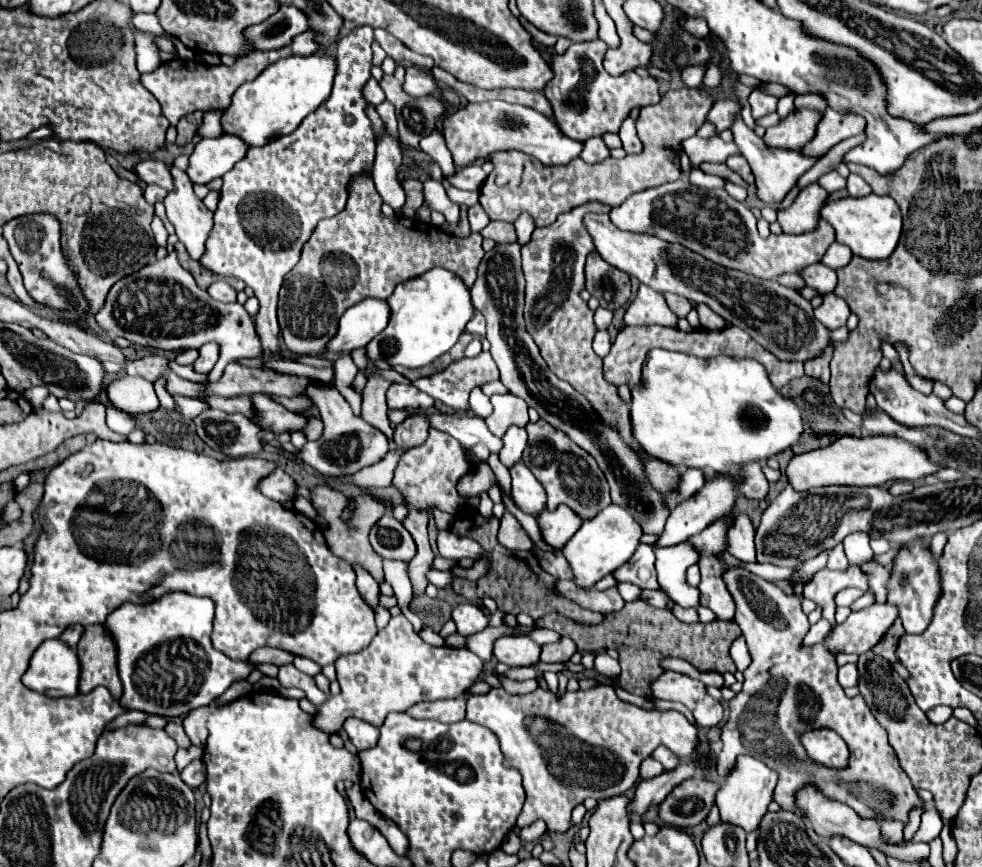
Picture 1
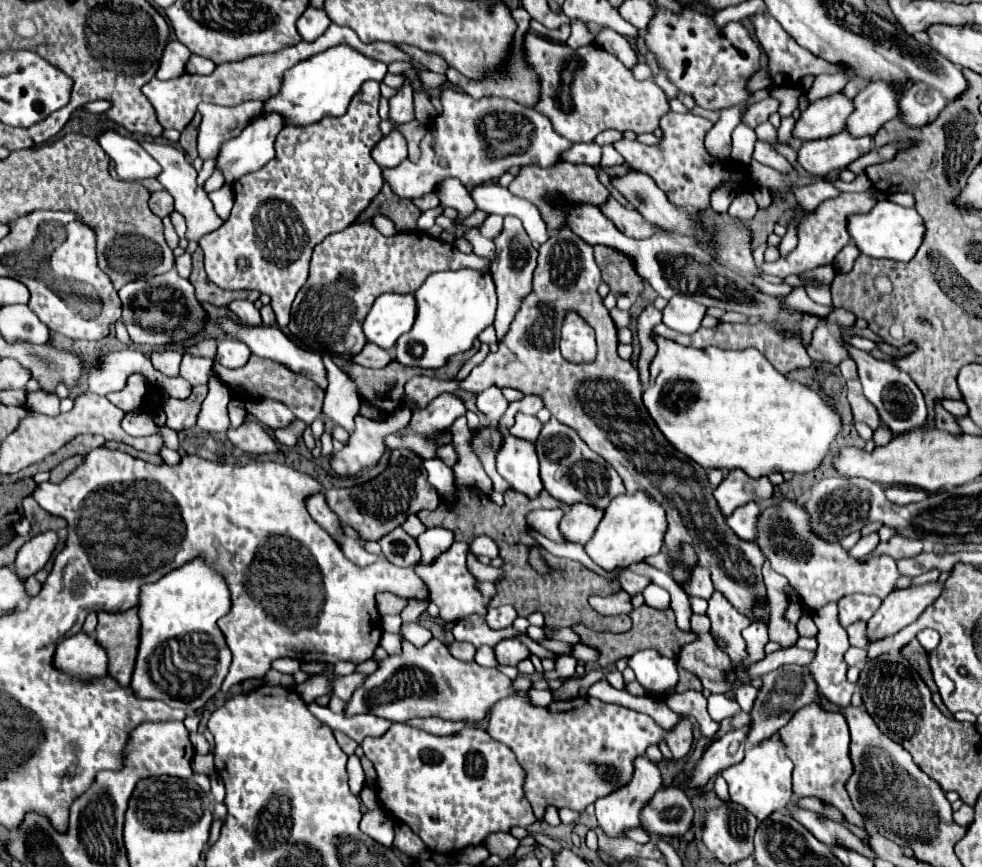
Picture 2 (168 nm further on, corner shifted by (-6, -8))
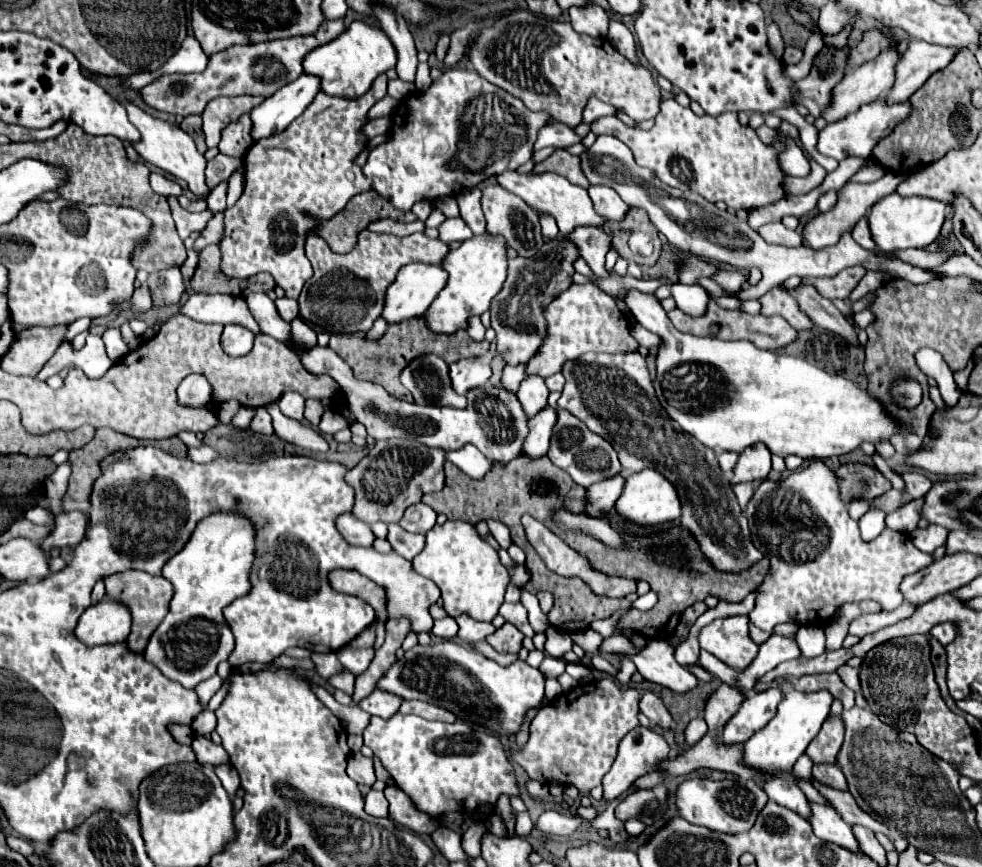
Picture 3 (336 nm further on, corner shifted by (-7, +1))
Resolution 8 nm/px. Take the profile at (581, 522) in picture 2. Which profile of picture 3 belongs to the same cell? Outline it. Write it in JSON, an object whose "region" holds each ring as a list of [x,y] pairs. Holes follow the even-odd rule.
{"region":[[[617,473],[615,477],[609,477],[607,481],[599,481],[587,489],[587,513],[595,519],[599,519],[603,513],[607,513],[615,501],[621,497],[625,485],[625,475]]]}

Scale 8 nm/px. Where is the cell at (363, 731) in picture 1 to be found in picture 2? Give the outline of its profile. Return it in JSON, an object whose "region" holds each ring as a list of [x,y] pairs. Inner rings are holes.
{"region":[[[310,702],[308,710],[314,716],[318,716],[322,722],[328,722],[334,730],[340,730],[346,736],[350,736],[352,740],[356,740],[358,744],[364,738],[380,738],[390,728],[390,722],[386,722],[384,718],[372,716],[372,714],[356,714],[356,716],[334,714],[332,710],[328,710],[324,706],[318,706],[316,702]]]}

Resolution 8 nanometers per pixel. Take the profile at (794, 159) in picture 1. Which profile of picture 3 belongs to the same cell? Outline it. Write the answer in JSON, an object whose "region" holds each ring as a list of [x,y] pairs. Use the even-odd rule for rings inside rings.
{"region":[[[877,99],[873,103],[867,103],[867,105],[859,107],[857,113],[851,113],[845,119],[839,119],[835,123],[829,123],[825,129],[821,129],[819,131],[817,149],[823,155],[833,157],[837,161],[843,161],[847,157],[867,159],[867,157],[871,157],[871,149],[883,137],[887,137],[887,133],[891,133],[891,129],[895,129],[895,125],[899,125],[901,121],[905,121],[909,115],[911,115],[911,103],[909,101],[889,105],[885,99]]]}

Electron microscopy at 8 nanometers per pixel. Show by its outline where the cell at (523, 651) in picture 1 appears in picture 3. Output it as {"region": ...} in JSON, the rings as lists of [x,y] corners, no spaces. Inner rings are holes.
{"region":[[[505,623],[501,629],[491,633],[491,637],[487,637],[487,643],[499,653],[517,653],[523,645],[523,637],[525,635],[515,625]]]}

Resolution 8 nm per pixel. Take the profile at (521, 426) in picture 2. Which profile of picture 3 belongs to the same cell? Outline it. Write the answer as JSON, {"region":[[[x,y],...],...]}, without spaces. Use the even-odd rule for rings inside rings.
{"region":[[[539,375],[525,377],[517,391],[517,397],[529,417],[537,415],[547,405],[547,395],[549,395],[549,389],[545,385],[545,379]]]}

